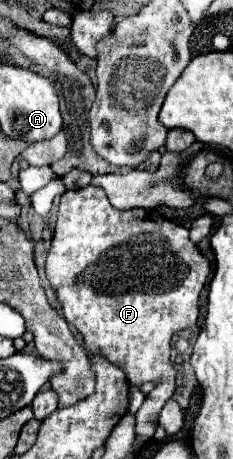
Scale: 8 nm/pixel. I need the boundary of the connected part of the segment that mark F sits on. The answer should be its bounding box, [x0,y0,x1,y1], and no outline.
[47,186,211,440]

